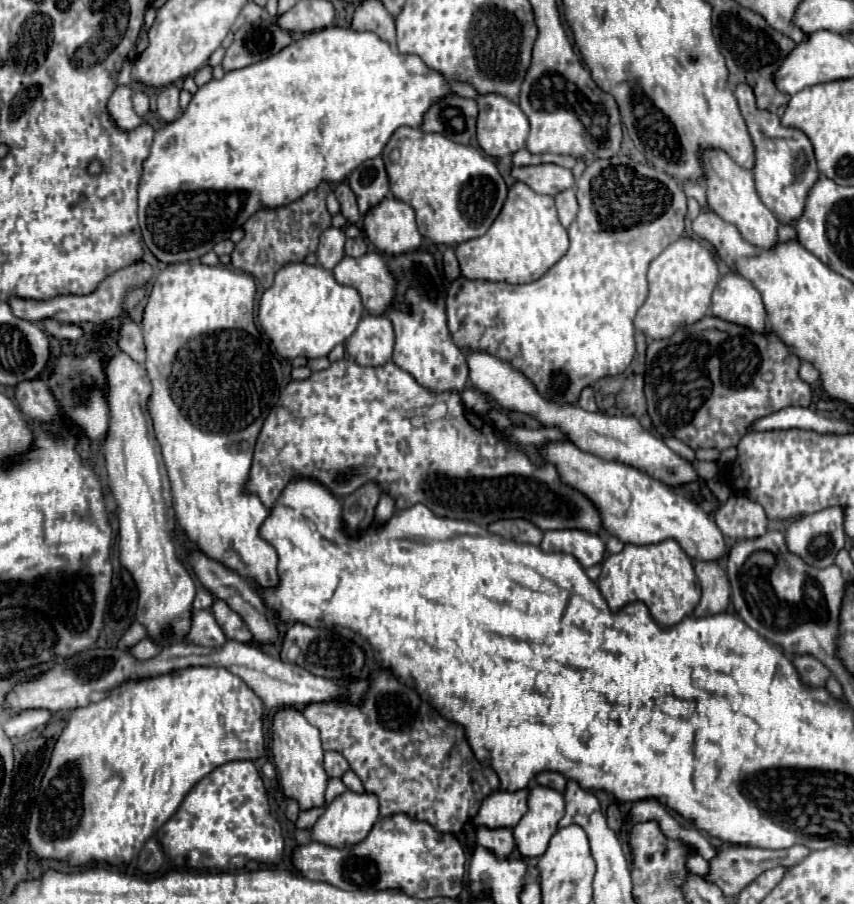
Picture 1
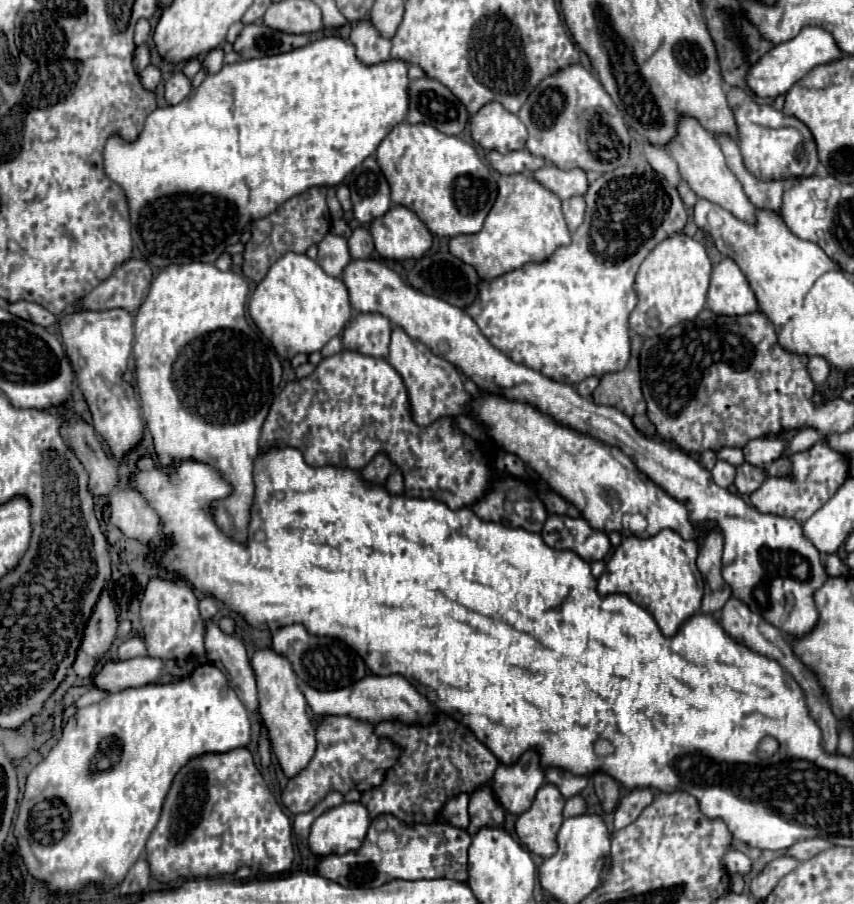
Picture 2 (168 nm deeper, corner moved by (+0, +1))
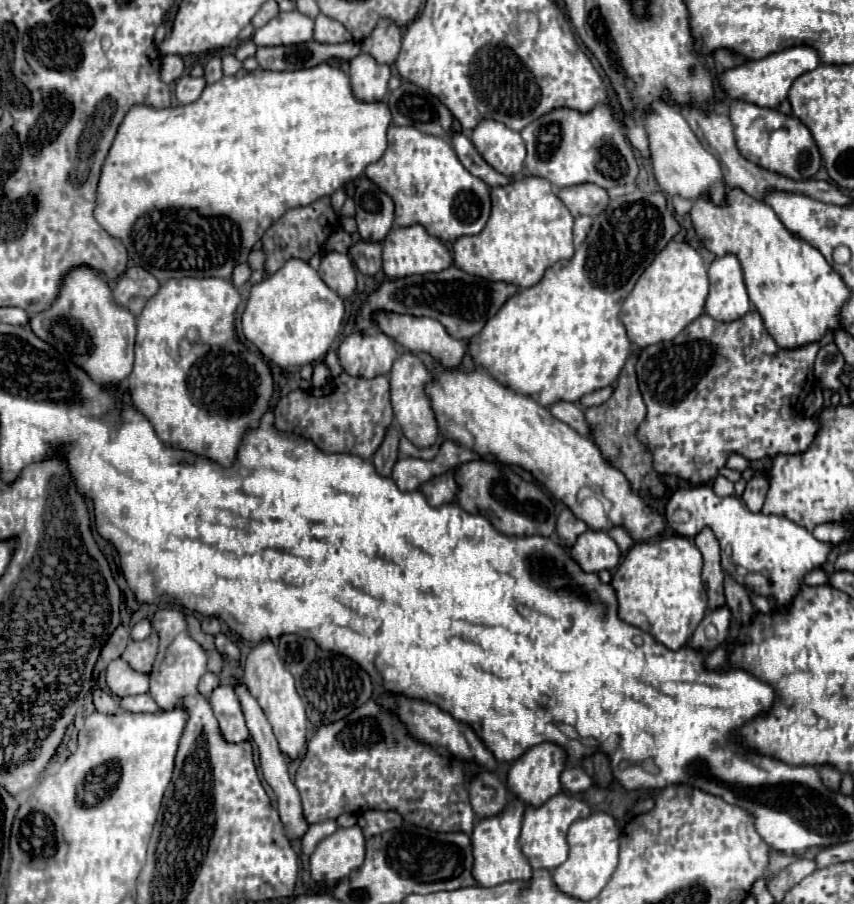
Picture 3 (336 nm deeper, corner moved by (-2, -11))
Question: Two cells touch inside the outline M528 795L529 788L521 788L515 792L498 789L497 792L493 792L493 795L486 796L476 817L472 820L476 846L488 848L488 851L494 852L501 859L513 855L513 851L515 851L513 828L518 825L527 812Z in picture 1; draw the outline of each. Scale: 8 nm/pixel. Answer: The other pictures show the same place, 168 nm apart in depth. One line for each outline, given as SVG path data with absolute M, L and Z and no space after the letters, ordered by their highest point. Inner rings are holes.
M521 788L515 792L498 789L497 792L493 792L493 795L486 796L476 817L472 820L474 828L508 828L513 830L527 812L528 795L529 788Z
M485 828L475 829L476 846L488 848L501 859L510 857L515 851L513 830L508 828Z

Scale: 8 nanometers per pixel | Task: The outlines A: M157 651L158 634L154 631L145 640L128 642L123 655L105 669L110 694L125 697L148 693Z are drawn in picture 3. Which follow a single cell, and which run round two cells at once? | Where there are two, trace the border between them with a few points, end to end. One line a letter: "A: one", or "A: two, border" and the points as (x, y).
A: two, border (119, 657), (127, 661), (135, 669), (149, 673)

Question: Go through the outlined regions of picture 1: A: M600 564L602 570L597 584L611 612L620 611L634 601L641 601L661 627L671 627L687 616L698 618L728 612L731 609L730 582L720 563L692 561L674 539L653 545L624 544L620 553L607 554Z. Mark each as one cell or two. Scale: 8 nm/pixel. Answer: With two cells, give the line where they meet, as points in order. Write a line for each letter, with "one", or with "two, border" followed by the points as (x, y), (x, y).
A: two, border (693, 561), (694, 575), (701, 594), (698, 603), (692, 610), (692, 615)

